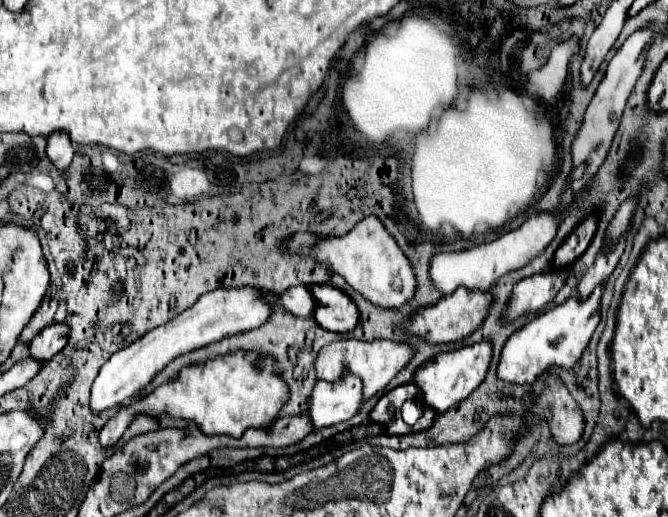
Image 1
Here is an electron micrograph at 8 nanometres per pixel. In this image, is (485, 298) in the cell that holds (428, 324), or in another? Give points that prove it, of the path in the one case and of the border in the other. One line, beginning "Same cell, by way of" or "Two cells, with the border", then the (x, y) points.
Same cell, by way of (456, 305)

